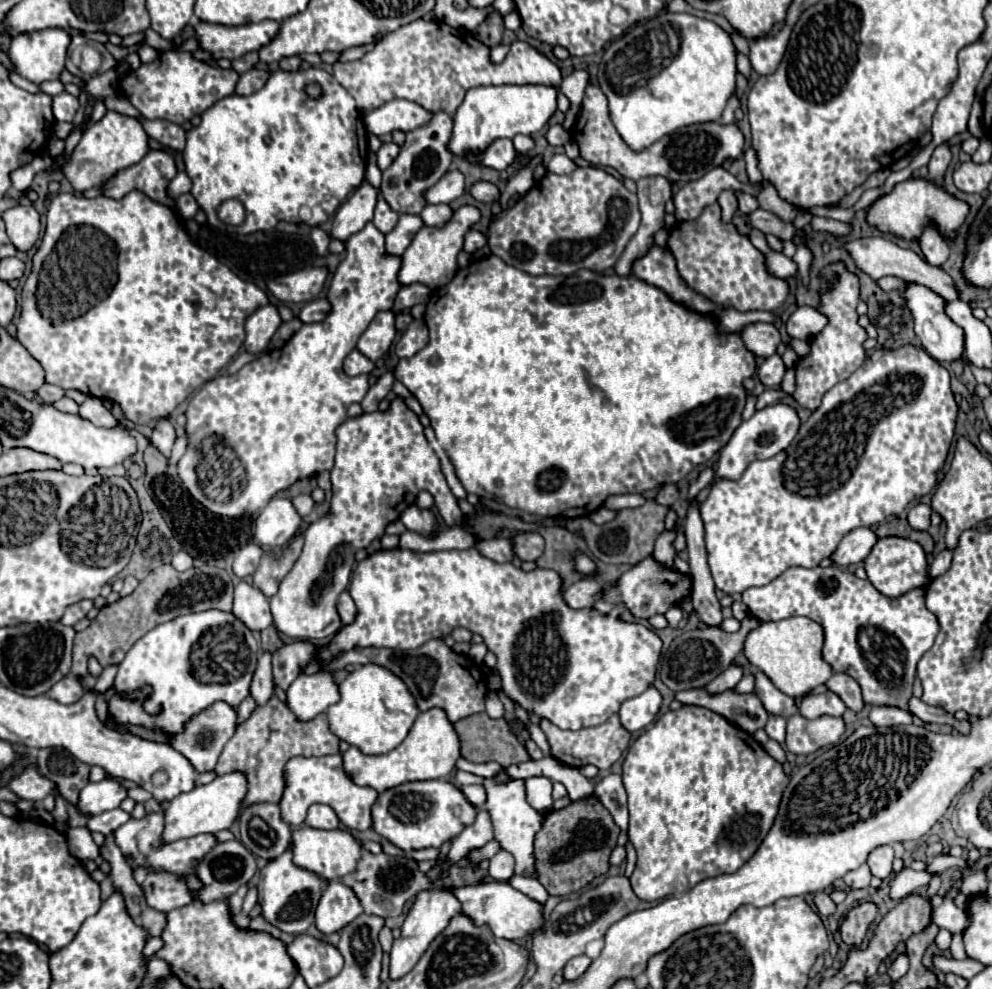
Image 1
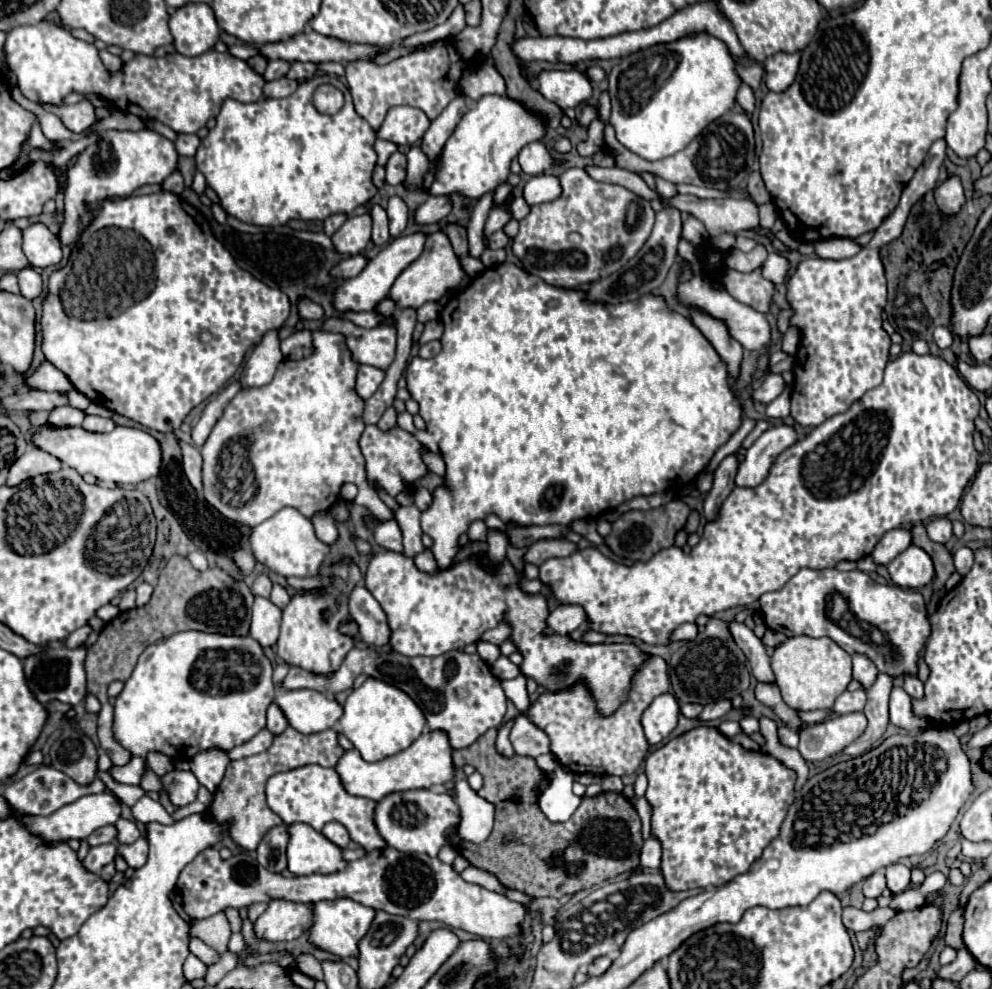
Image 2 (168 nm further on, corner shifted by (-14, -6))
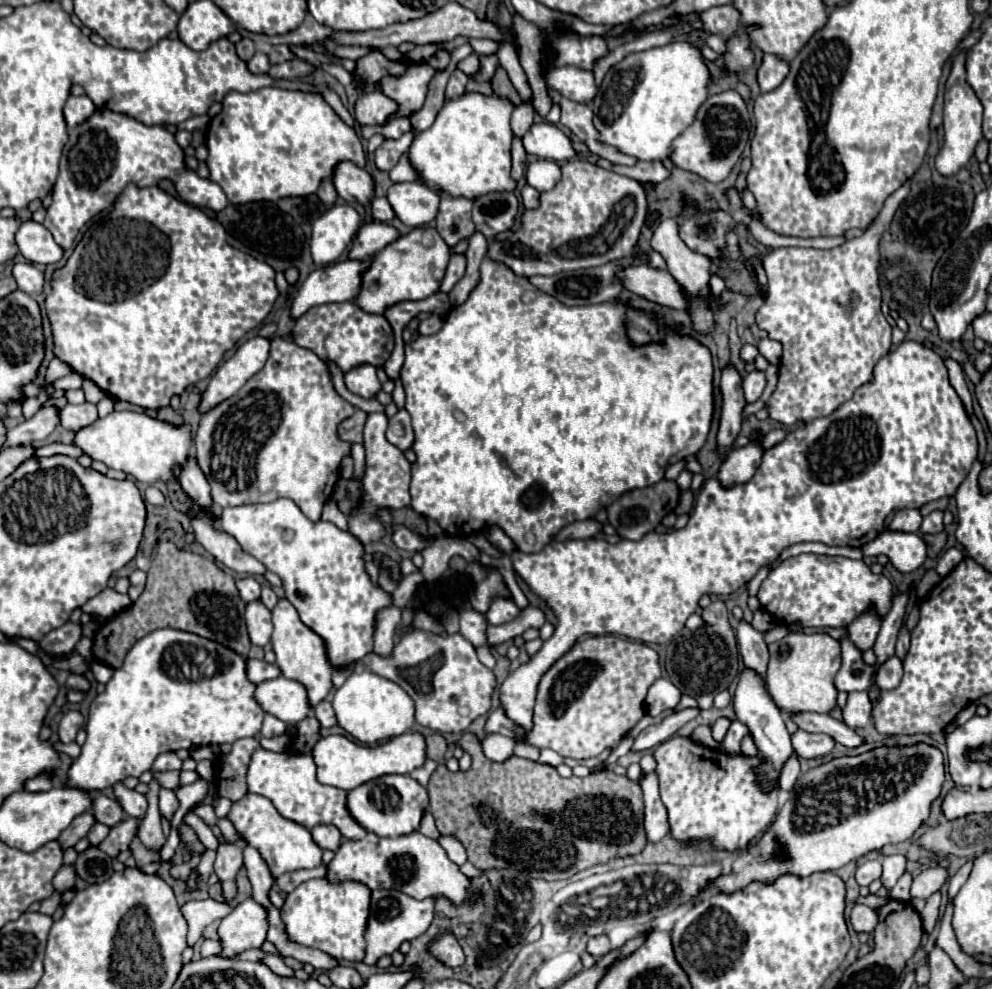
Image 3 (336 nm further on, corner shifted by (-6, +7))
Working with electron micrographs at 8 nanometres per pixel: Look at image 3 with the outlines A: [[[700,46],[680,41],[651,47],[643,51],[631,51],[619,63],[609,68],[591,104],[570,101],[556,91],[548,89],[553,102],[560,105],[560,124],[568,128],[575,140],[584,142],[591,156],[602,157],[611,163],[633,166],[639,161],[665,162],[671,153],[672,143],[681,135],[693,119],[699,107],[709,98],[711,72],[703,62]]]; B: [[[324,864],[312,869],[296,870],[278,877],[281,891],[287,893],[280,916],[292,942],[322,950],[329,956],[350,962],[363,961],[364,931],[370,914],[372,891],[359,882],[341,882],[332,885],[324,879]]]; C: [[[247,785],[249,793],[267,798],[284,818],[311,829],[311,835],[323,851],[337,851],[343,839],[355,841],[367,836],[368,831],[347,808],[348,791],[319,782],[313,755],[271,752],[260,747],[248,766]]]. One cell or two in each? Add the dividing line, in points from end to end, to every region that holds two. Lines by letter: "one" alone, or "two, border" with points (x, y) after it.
A: two, border (589, 104), (592, 113), (591, 121), (599, 137), (606, 143), (639, 160)
B: two, border (323, 877), (306, 879), (287, 893)
C: two, border (312, 829), (319, 823), (332, 824), (343, 838)

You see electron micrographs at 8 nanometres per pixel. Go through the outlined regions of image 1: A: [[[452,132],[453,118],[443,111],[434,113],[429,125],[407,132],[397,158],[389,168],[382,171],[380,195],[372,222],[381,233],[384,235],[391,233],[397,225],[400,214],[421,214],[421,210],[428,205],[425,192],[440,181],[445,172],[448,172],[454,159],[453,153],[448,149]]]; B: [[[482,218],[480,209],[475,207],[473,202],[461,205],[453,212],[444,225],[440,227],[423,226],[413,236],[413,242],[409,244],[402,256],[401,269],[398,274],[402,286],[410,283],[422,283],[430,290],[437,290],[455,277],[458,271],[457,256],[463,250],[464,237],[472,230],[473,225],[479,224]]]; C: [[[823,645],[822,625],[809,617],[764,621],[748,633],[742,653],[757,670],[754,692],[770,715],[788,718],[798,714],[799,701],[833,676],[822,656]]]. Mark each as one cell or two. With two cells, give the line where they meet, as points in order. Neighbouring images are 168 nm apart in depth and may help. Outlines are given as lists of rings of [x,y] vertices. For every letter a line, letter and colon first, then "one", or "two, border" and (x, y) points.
A: two, border (381, 193), (386, 203), (399, 214)
B: one
C: two, border (757, 671), (762, 672), (786, 695), (792, 696), (798, 701)

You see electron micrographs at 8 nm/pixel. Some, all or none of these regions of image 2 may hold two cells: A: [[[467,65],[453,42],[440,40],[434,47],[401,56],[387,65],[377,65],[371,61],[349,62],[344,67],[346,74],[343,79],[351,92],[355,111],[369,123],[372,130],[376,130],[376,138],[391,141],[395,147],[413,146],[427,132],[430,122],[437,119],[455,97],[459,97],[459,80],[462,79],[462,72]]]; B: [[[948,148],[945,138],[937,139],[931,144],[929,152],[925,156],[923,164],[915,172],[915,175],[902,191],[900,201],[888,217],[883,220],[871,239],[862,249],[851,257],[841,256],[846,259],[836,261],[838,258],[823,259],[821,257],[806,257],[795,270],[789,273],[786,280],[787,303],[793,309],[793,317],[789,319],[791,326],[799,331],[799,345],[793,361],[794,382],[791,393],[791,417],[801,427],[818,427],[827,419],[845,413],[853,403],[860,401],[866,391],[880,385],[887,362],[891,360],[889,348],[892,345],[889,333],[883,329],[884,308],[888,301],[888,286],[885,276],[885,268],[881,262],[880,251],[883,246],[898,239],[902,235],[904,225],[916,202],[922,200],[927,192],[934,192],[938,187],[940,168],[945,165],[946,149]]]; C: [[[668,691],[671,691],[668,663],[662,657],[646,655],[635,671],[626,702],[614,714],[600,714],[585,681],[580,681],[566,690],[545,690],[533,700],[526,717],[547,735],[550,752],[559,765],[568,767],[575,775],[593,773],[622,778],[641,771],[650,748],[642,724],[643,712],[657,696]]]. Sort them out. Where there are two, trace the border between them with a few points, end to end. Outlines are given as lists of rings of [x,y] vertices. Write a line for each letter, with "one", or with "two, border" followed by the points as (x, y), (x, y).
A: two, border (430, 121), (418, 108), (396, 105), (392, 106), (384, 114), (384, 119), (377, 130)
B: one
C: one

